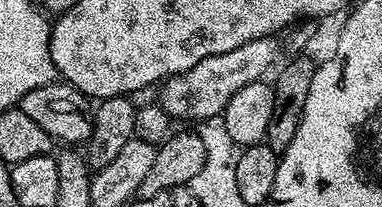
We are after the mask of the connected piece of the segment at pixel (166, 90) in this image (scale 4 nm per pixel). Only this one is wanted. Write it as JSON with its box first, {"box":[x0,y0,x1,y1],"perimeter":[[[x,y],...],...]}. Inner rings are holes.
{"box":[158,36,276,122],"perimeter":[[[263,36],[246,42],[246,46],[238,46],[238,50],[226,50],[226,54],[202,58],[202,62],[198,62],[198,66],[194,66],[189,72],[168,77],[159,89],[161,90],[158,97],[160,107],[165,108],[169,116],[177,121],[201,122],[211,116],[221,115],[230,98],[234,98],[234,94],[238,94],[242,86],[250,86],[255,80],[264,80],[267,72],[273,71],[276,42],[271,36]]]}

